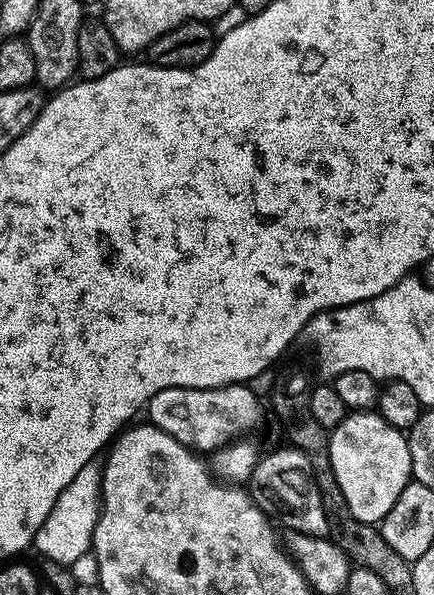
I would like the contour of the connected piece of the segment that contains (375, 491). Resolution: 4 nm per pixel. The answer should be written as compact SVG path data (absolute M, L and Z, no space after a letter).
M349 412L329 436L331 468L343 492L345 509L355 520L379 524L411 481L409 439L376 412Z

